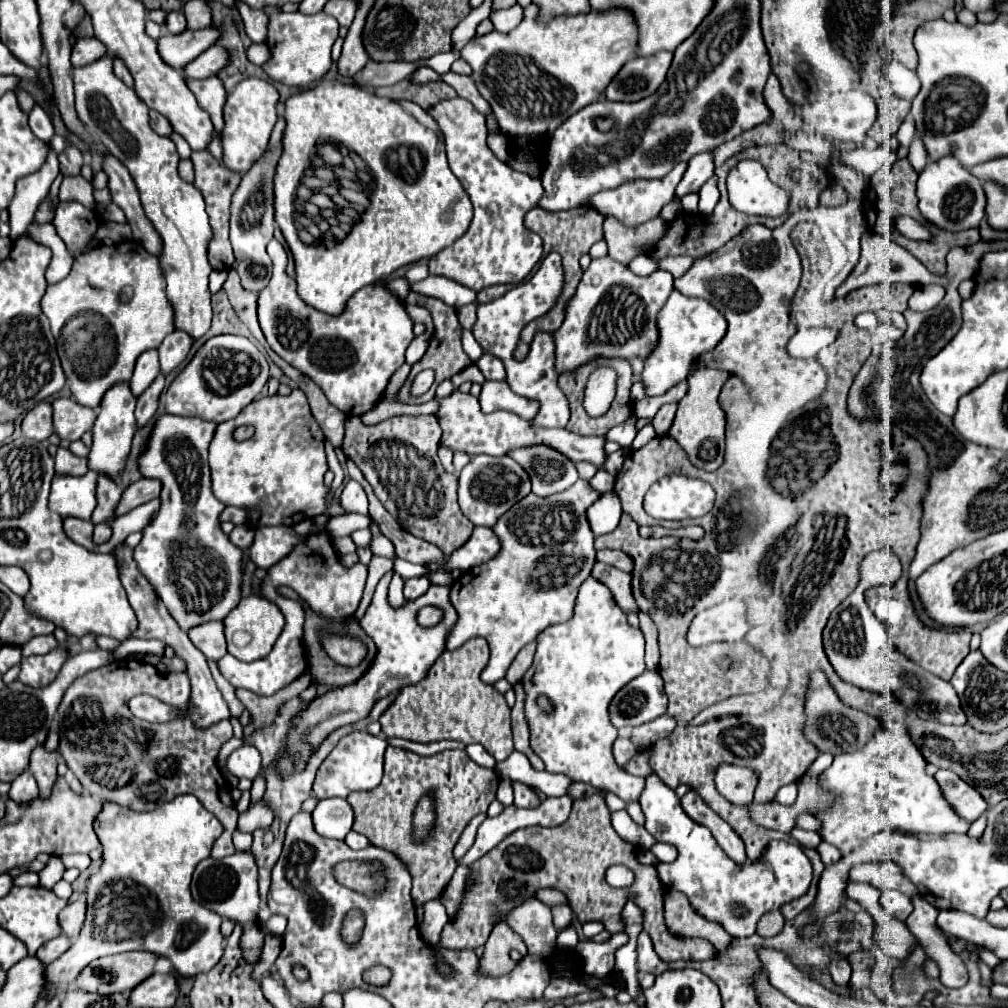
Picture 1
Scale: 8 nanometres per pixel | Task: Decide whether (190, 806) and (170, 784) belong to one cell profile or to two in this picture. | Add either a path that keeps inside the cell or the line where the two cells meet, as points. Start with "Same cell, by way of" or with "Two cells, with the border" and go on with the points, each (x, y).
Two cells, with the border (142, 812), (156, 810), (159, 806), (172, 802), (177, 796), (192, 794), (199, 799), (199, 802), (211, 814), (214, 814), (219, 819), (224, 828)

